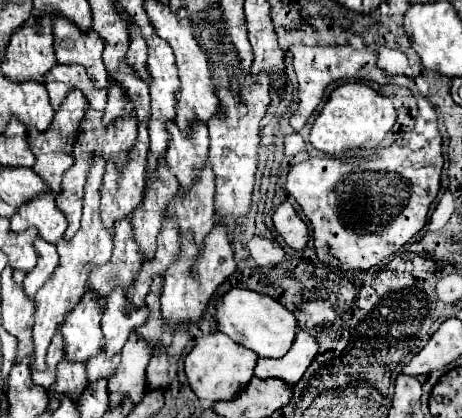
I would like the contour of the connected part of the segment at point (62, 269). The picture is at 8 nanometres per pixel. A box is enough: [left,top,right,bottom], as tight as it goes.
[33,158,113,370]

